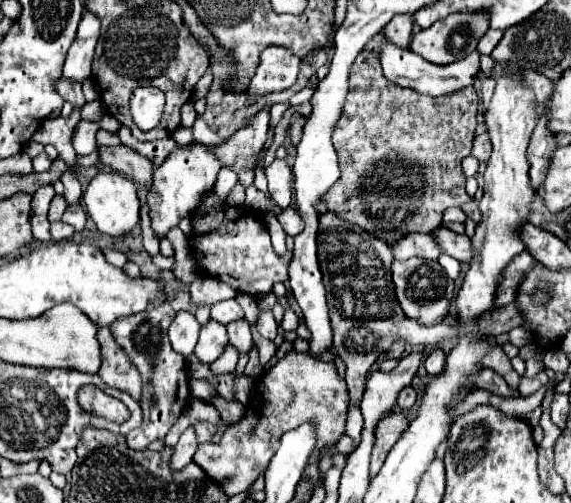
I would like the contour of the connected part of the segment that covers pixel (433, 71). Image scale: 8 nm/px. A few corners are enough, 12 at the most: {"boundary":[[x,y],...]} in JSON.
{"boundary":[[384,42],[384,76],[426,96],[472,86],[476,52],[434,66],[412,50]]}

